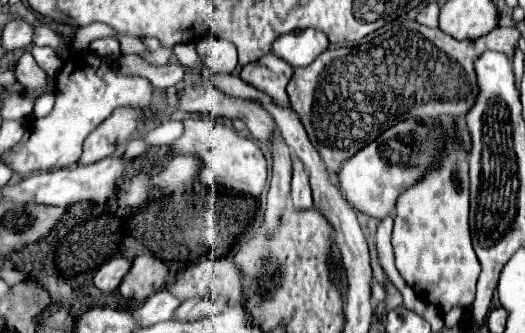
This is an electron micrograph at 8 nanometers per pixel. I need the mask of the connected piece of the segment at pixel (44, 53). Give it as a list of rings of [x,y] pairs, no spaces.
[[[32,47],[32,55],[36,59],[36,63],[50,75],[54,77],[60,67],[62,67],[62,61],[58,59],[58,55],[50,49],[50,47]]]

